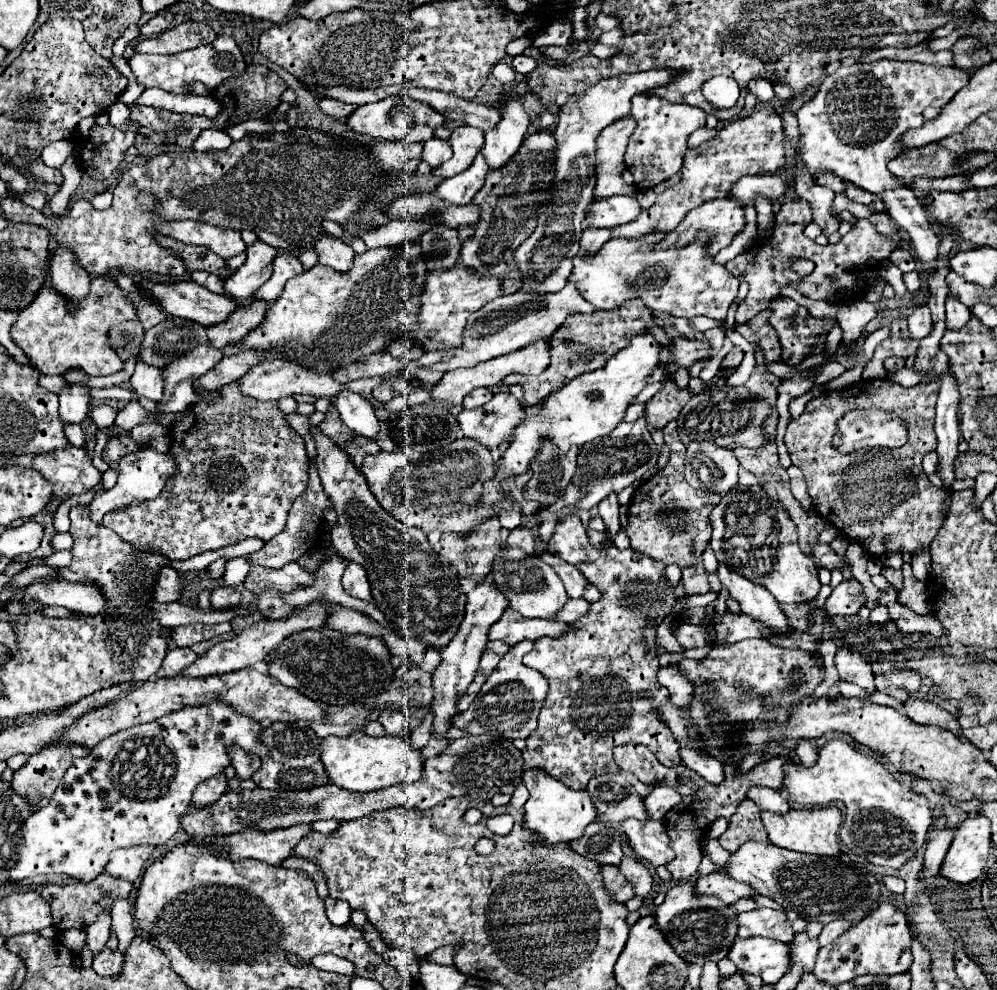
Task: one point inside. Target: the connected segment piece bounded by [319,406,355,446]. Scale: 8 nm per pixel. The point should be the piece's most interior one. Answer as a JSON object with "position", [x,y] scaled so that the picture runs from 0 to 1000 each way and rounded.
{"position":[334,431]}

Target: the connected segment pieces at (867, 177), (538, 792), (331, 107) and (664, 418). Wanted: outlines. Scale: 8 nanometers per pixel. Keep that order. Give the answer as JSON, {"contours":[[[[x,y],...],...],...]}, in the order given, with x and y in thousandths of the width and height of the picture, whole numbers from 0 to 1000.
{"contours":[[[[886,59],[874,65],[844,67],[840,73],[827,77],[821,93],[799,113],[803,156],[797,162],[805,162],[813,176],[834,172],[842,180],[880,196],[890,206],[890,216],[912,236],[920,263],[926,269],[938,265],[942,240],[930,224],[924,204],[904,182],[896,180],[890,166],[908,152],[904,145],[906,135],[928,125],[926,111],[930,107],[948,107],[972,81],[974,77],[962,69]]],[[[529,776],[525,780],[525,792],[533,800],[527,812],[527,834],[533,836],[537,844],[543,844],[547,853],[559,853],[559,851],[571,853],[575,848],[581,848],[589,832],[593,832],[599,824],[599,816],[589,798],[573,798],[571,794],[563,792],[543,776]]],[[[322,99],[320,101],[320,109],[322,109],[322,113],[326,113],[326,115],[338,119],[338,121],[346,121],[356,111],[356,107],[340,103],[340,101],[334,101],[334,99]]],[[[671,384],[667,388],[667,392],[655,404],[649,406],[649,420],[647,420],[647,424],[651,428],[657,428],[657,430],[665,432],[673,424],[679,424],[683,412],[691,404],[693,404],[691,394],[681,394],[679,388],[675,384]]]]}

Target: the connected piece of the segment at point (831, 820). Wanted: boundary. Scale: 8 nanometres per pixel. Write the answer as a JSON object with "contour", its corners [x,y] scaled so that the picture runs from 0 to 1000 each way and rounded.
{"contour":[[[838,814],[815,816],[815,818],[793,816],[789,822],[763,820],[763,828],[765,828],[765,834],[771,842],[771,848],[777,855],[791,857],[797,861],[807,861],[807,863],[819,863],[819,865],[840,865],[842,863],[840,838],[844,832],[844,820]]]}

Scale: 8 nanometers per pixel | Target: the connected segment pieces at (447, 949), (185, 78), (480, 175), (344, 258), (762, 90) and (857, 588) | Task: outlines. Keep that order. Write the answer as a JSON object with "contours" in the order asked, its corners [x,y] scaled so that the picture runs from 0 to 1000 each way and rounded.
{"contours":[[[[442,956],[442,958],[434,960],[434,962],[428,966],[428,970],[430,970],[430,972],[438,972],[438,974],[442,974],[442,976],[454,976],[454,964],[456,964],[456,958],[452,958],[452,956]]],[[[222,34],[212,44],[192,48],[192,51],[182,53],[182,55],[172,55],[172,57],[135,55],[133,59],[129,59],[129,67],[131,67],[133,75],[137,77],[137,83],[141,83],[145,89],[155,87],[155,89],[161,89],[161,91],[184,95],[186,85],[190,85],[192,81],[202,81],[212,91],[220,83],[224,83],[224,81],[228,81],[232,77],[240,77],[240,73],[244,73],[246,63],[244,63],[242,51],[238,48],[236,40],[232,36]]],[[[480,154],[476,164],[466,174],[442,184],[436,190],[436,194],[440,194],[440,198],[444,198],[444,202],[452,202],[456,206],[470,206],[474,202],[474,198],[484,190],[488,174],[490,174],[488,162]]],[[[324,238],[316,244],[316,255],[320,259],[320,267],[332,269],[338,275],[348,275],[354,269],[354,251],[346,246],[340,240],[334,238]]],[[[763,77],[763,79],[757,79],[751,83],[751,93],[755,93],[759,97],[759,101],[763,103],[771,103],[777,95],[775,95],[775,85],[771,79]]],[[[854,584],[844,588],[840,594],[836,594],[831,606],[827,608],[827,616],[831,620],[842,620],[842,622],[856,622],[868,612],[868,600],[866,592]]]]}

